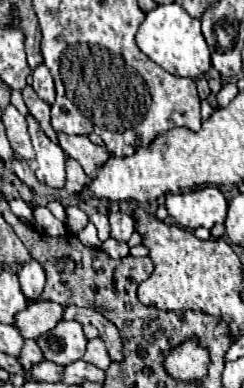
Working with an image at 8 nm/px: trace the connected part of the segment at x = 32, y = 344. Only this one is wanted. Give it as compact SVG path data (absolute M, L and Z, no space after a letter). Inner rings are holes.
M24 340L22 352L20 352L20 356L18 356L18 362L20 362L24 368L30 368L30 366L42 362L42 360L44 360L44 358L42 358L42 352L40 352L36 340Z

